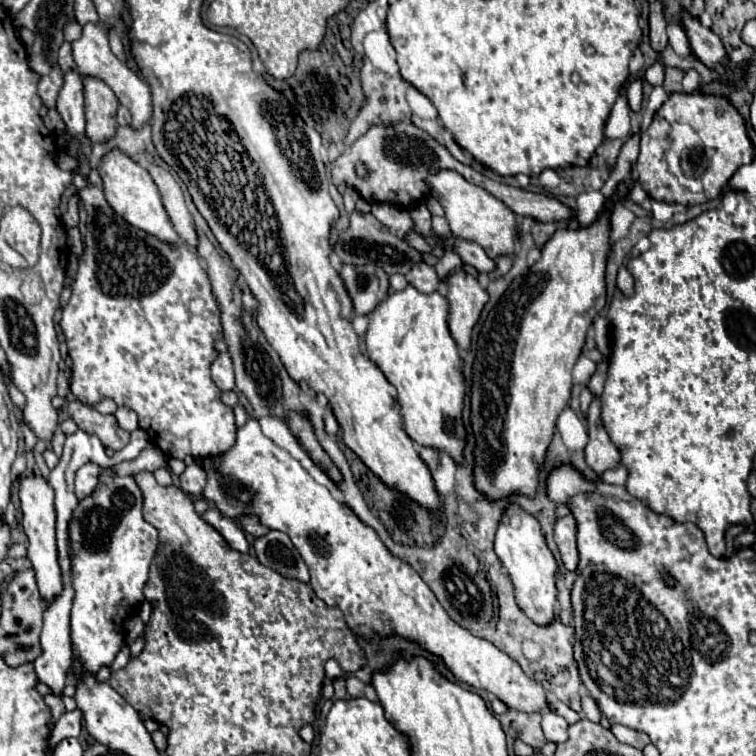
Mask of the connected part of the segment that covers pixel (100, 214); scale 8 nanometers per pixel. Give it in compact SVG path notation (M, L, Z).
M90 184L84 190L80 190L80 224L78 226L80 226L80 232L84 236L84 252L80 256L80 268L76 272L72 296L70 296L68 304L62 308L62 318L60 318L60 328L66 334L68 354L74 362L72 364L72 382L70 382L72 394L80 402L90 404L90 406L102 402L104 398L112 398L118 406L132 408L138 414L140 428L148 434L148 440L154 446L158 446L170 458L184 460L186 456L206 458L206 456L224 454L226 450L230 450L230 446L234 446L234 438L236 438L234 412L232 412L230 406L222 404L222 400L220 400L222 392L218 390L218 386L210 378L210 362L214 362L214 358L218 358L218 350L214 348L214 342L224 340L222 322L220 322L222 312L220 312L220 306L218 306L212 290L210 290L210 280L206 278L206 270L198 262L198 254L190 252L184 244L170 246L168 242L162 242L162 240L154 238L152 234L146 234L144 230L130 226L122 216L114 214L114 210L110 208L110 204L104 198L102 188L90 186Z

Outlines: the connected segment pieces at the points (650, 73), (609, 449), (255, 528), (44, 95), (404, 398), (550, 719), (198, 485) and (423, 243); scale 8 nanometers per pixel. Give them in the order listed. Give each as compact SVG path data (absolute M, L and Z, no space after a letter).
M658 56L658 60L656 60L650 68L646 68L644 80L646 80L650 86L660 86L660 84L664 82L664 62L662 62L660 56Z
M600 396L592 398L592 404L586 414L588 422L588 444L586 444L586 462L594 472L602 472L606 468L616 468L620 462L620 452L608 438L602 420L600 420Z
M246 514L246 518L238 518L238 520L240 520L242 528L252 536L262 536L268 532L266 526L262 526L262 522L258 522L258 518L254 518L254 514Z
M54 66L48 76L42 76L42 78L40 78L38 96L42 98L42 102L44 102L44 106L46 106L48 110L50 110L50 108L56 108L58 90L62 88L62 82L64 82L64 74L60 72L58 66Z
M406 286L402 292L390 292L384 302L370 312L370 326L366 332L366 354L368 358L384 372L390 384L398 390L398 400L404 416L404 428L408 436L418 446L430 446L434 450L446 452L456 464L464 462L464 446L466 446L466 428L462 422L466 382L460 372L460 352L446 326L448 318L446 298L440 292L422 294L414 286Z
M544 712L542 714L542 732L550 742L566 742L568 738L568 724L562 716L554 712Z
M190 464L190 466L186 466L186 470L180 476L180 488L186 494L192 494L192 496L200 498L202 490L206 486L206 478L208 478L208 474L206 474L206 470L202 466Z
M411 230L406 234L405 240L412 246L413 248L416 248L416 250L420 252L432 252L433 246L429 244L423 237L421 237L418 233L416 233L414 230Z

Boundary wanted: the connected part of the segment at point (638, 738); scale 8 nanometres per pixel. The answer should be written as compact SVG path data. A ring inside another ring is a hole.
M614 724L614 726L612 726L612 732L614 732L614 736L616 736L620 742L630 744L630 746L634 746L634 748L638 748L638 750L642 750L642 748L650 742L650 738L648 738L644 732L638 732L638 730L620 726L620 724Z

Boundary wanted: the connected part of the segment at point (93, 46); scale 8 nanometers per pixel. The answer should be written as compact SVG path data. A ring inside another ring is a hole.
M86 24L82 28L82 38L80 40L74 40L72 42L72 52L74 52L74 62L76 62L76 68L78 72L84 76L96 76L100 78L102 82L106 82L112 92L116 94L116 98L120 100L122 106L126 106L132 114L132 122L130 126L134 130L140 130L142 126L146 126L152 118L152 96L150 96L150 88L148 84L136 74L132 72L122 60L118 60L112 52L110 52L110 46L108 46L108 36L106 32L96 26L96 24Z

